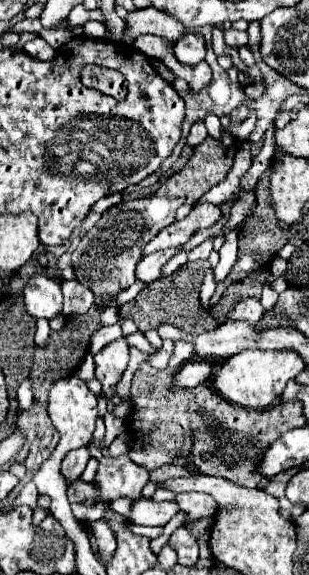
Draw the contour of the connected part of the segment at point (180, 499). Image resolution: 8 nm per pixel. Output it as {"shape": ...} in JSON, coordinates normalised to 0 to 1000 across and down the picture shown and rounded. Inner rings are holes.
{"shape":[[[579,857],[560,871],[579,878],[579,889],[605,896],[599,910],[631,910],[657,899],[689,899],[689,889],[702,885],[702,875],[670,857]]]}

